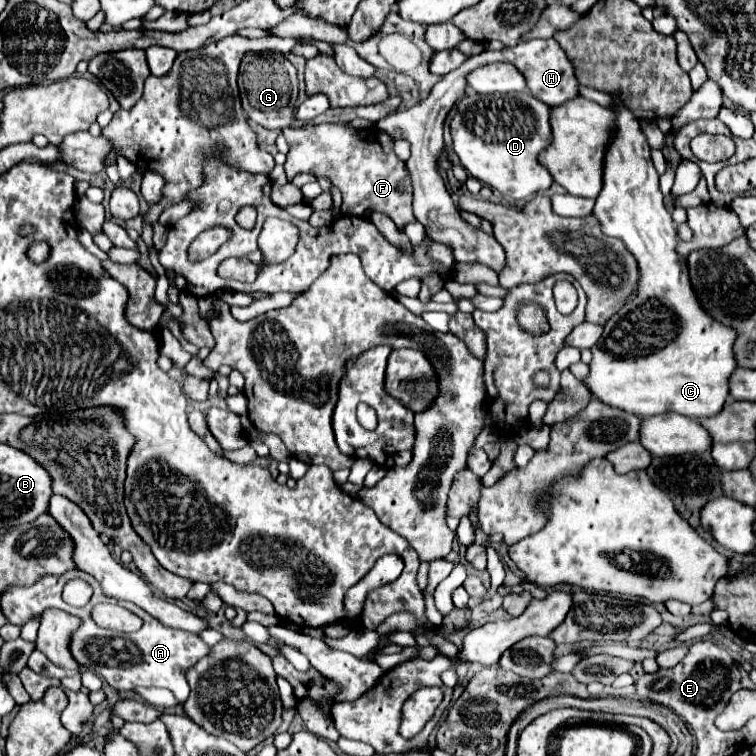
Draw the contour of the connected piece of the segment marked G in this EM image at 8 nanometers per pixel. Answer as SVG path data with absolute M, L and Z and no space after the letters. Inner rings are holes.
M247 52L239 68L239 92L247 116L263 128L301 128L303 122L295 116L295 102L299 94L297 70L281 52Z

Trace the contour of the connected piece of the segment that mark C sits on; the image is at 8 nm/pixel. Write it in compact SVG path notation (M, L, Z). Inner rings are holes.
M613 92L611 100L613 104L609 106L609 110L615 112L615 126L603 156L603 188L597 196L593 216L599 220L605 236L615 236L625 242L627 250L639 262L641 276L639 296L609 318L603 330L605 336L601 336L597 344L591 348L591 370L583 382L589 388L589 392L603 404L621 408L641 418L657 416L663 412L677 412L689 418L715 416L725 406L725 400L729 396L727 380L737 366L733 358L735 332L723 326L721 322L715 322L701 310L689 284L687 262L675 254L677 230L669 210L663 204L663 194L659 190L659 174L651 160L651 146L643 130L639 128L637 118L621 100L621 92Z

